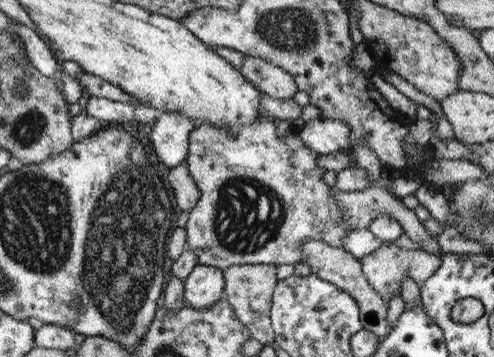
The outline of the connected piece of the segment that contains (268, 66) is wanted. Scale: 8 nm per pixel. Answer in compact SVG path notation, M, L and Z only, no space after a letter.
M245 56L241 74L259 91L276 99L290 99L297 92L296 80L290 72L265 59Z

